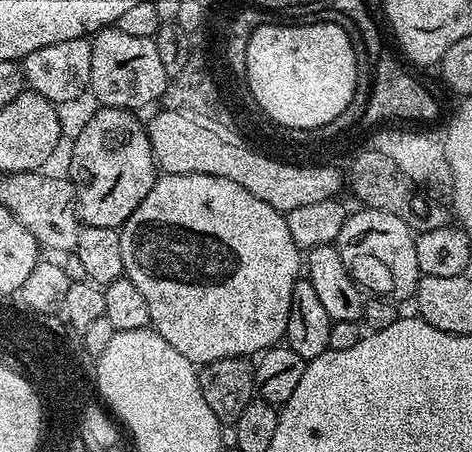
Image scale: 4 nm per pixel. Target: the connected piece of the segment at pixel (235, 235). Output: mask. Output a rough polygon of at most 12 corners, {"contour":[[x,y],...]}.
{"contour":[[162,174],[117,231],[150,326],[195,364],[286,337],[286,215]]}

